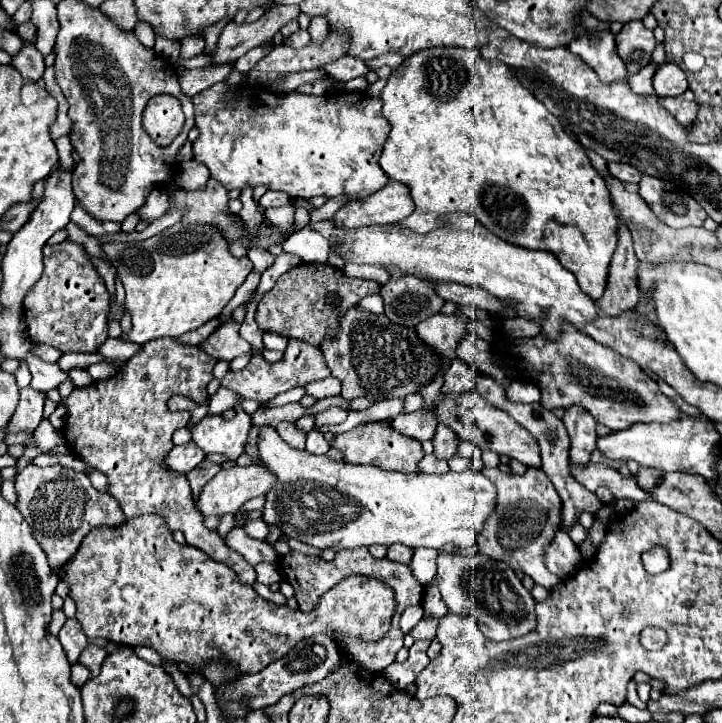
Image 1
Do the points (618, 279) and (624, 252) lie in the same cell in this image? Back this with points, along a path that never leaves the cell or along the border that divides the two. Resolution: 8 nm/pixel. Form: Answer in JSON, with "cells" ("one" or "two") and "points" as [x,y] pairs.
{"cells":"one","points":[[614,265]]}

